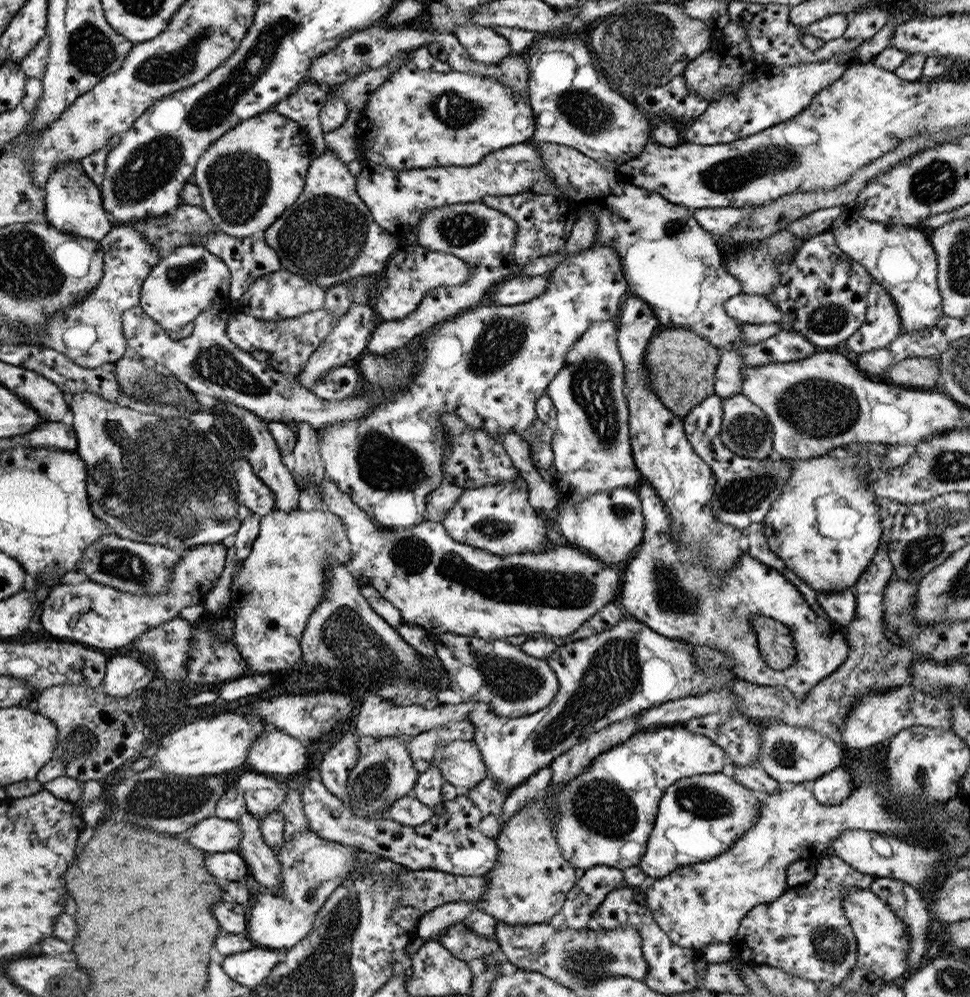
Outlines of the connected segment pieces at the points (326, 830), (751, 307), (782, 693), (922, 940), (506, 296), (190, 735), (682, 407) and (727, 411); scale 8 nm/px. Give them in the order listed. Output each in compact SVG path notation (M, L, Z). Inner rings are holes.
M301 778L292 783L298 788L303 804L303 813L309 820L309 828L322 838L332 840L352 849L360 849L412 870L441 870L460 876L484 876L495 867L498 847L495 839L488 838L480 829L480 807L472 802L465 791L459 791L450 801L443 801L446 814L435 814L423 825L412 827L394 822L387 817L360 818L354 816L344 801L332 794L320 778L305 784Z
M742 294L732 296L723 304L723 309L730 318L740 324L748 325L782 325L784 315L769 297L756 294Z
M884 535L881 536L869 569L860 576L852 588L856 597L856 614L854 620L846 626L845 637L850 647L848 658L836 671L816 684L804 699L799 700L790 694L786 687L758 686L738 679L730 689L741 700L740 715L754 721L772 719L789 726L812 729L830 738L840 749L847 750L840 736L840 725L853 709L853 704L856 704L863 694L885 692L906 684L909 678L907 670L914 654L888 636L883 622L883 590L894 576L893 564L887 553L889 542Z
M876 877L868 888L909 926L909 965L905 976L898 981L905 981L912 973L920 968L922 954L929 947L931 939L928 936L929 923L932 916L929 914L927 904L922 893L898 879L884 879Z
M549 274L542 276L517 276L505 281L496 289L492 300L499 306L515 306L532 301L548 287Z
M228 711L216 716L198 718L194 724L188 724L162 737L158 751L153 756L152 767L158 767L172 776L198 778L198 776L216 776L229 774L234 768L248 762L249 752L256 738L268 728L267 722L260 716L240 714L240 711Z
M663 328L648 342L643 363L648 367L652 389L660 402L674 414L685 418L695 406L715 394L716 365L720 362L720 354L720 350L695 330Z
M741 392L723 399L721 404L723 417L721 422L721 441L733 453L744 458L766 459L774 456L773 426L766 413Z

